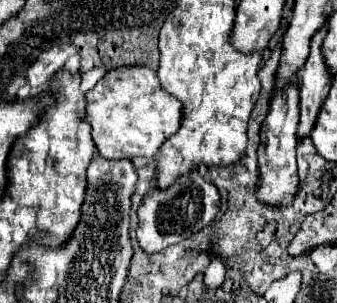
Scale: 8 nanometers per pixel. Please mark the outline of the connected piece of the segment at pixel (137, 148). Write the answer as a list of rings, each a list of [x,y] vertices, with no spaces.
[[[121,66],[113,68],[103,76],[87,94],[87,122],[91,124],[91,134],[95,148],[99,156],[103,158],[153,158],[161,144],[179,130],[181,116],[183,116],[183,102],[179,102],[175,96],[167,94],[157,78],[157,72],[147,66]]]

